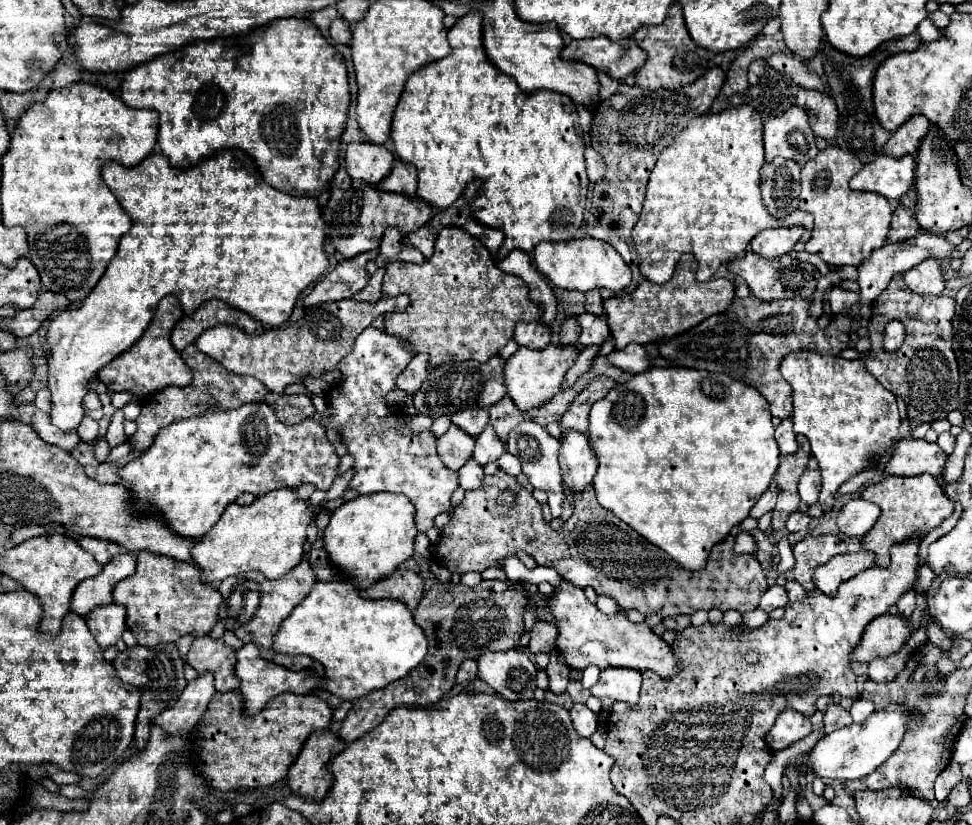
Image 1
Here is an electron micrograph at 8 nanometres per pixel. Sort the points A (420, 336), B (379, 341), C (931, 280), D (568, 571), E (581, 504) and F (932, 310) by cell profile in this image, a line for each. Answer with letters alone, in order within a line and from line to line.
A
B
C
D E
F

